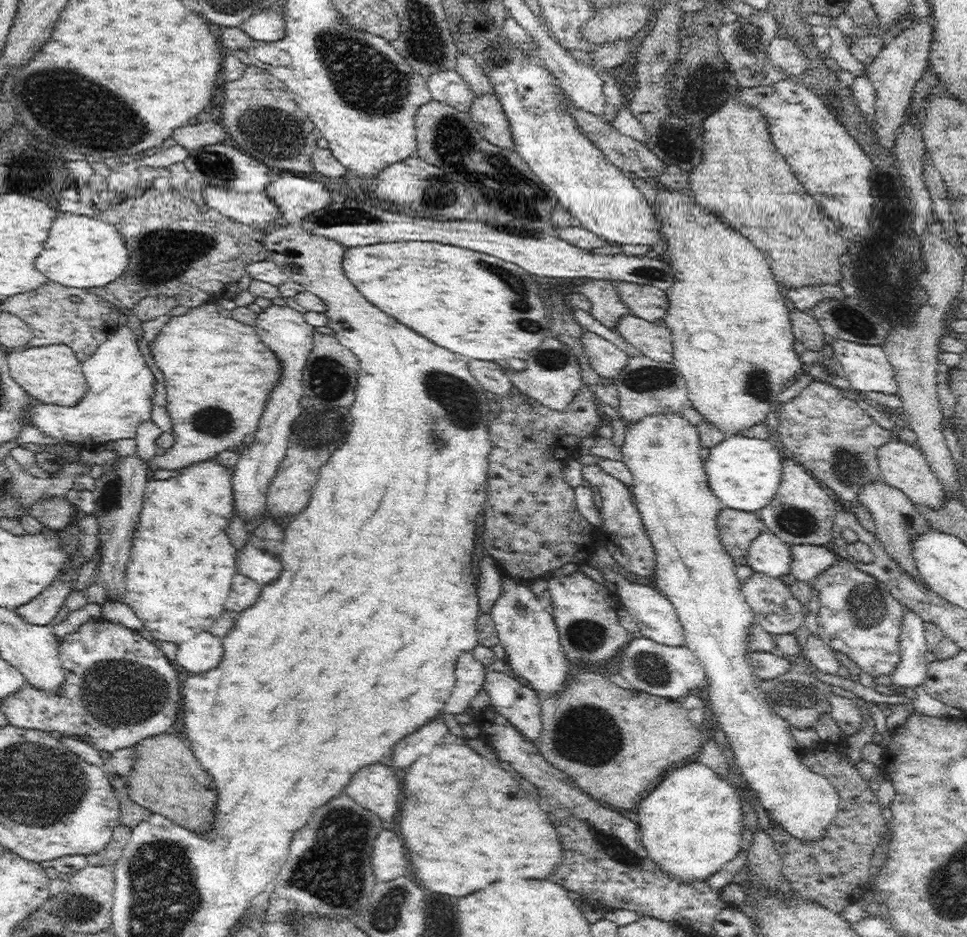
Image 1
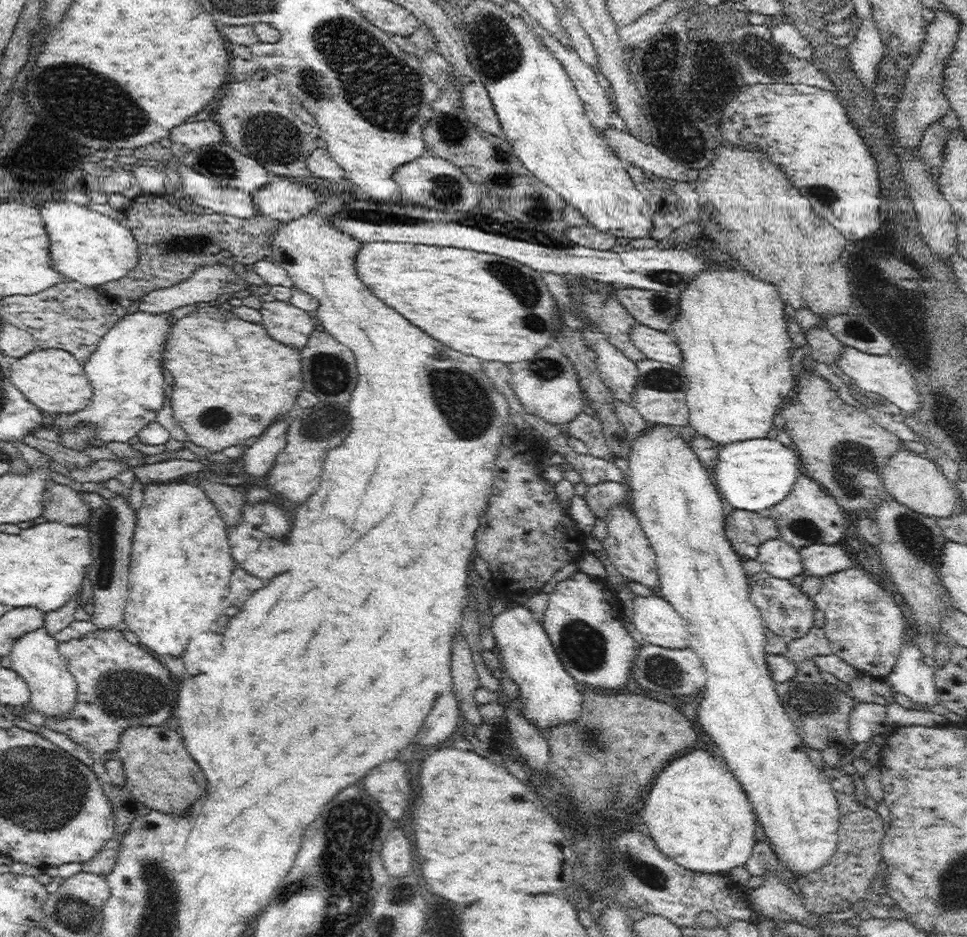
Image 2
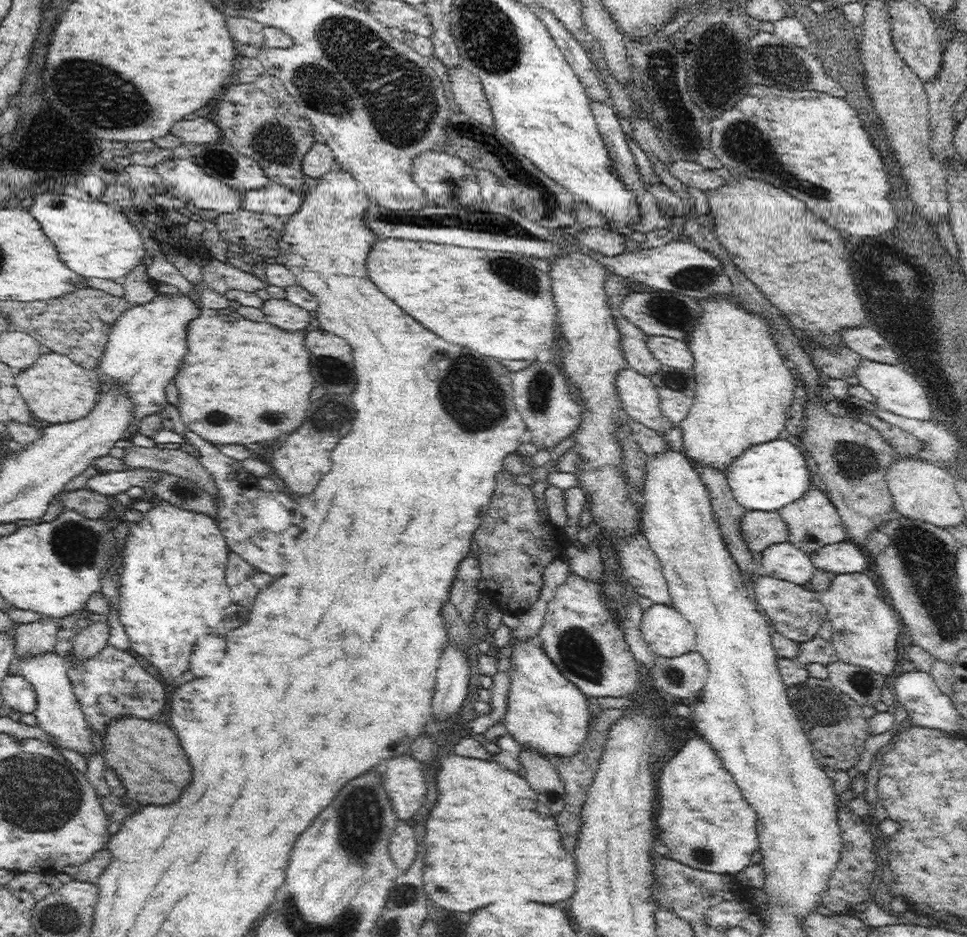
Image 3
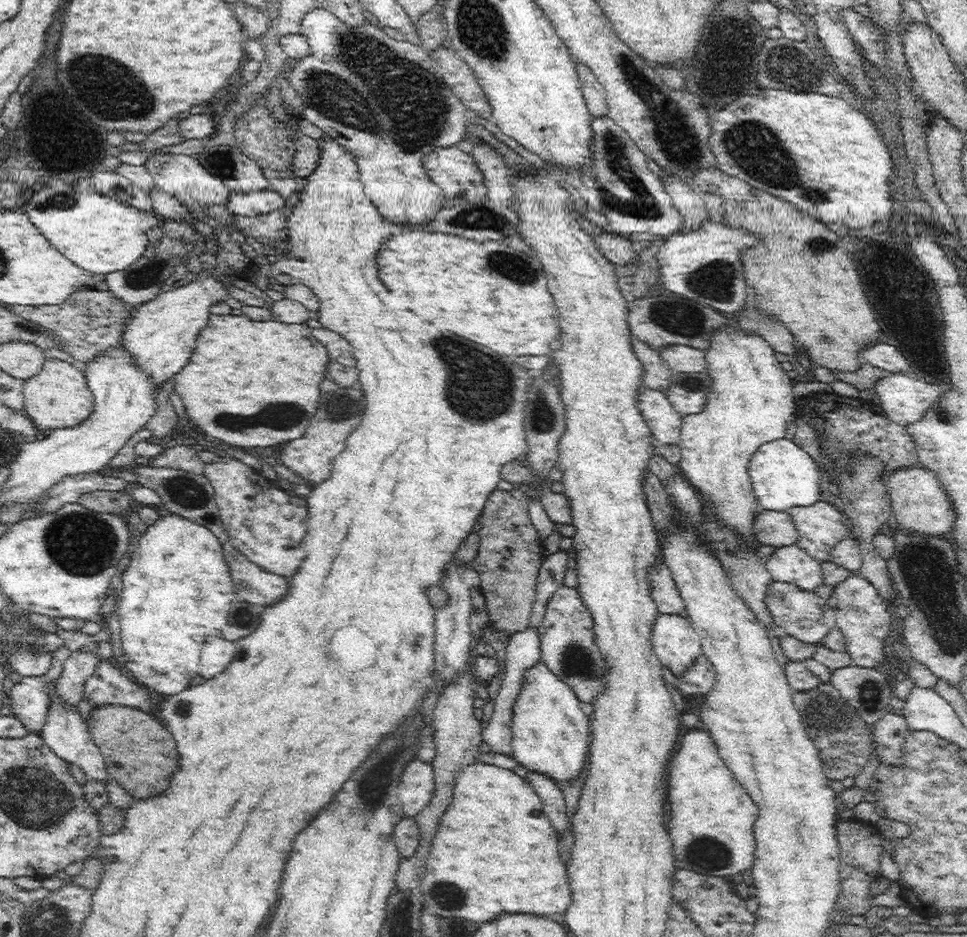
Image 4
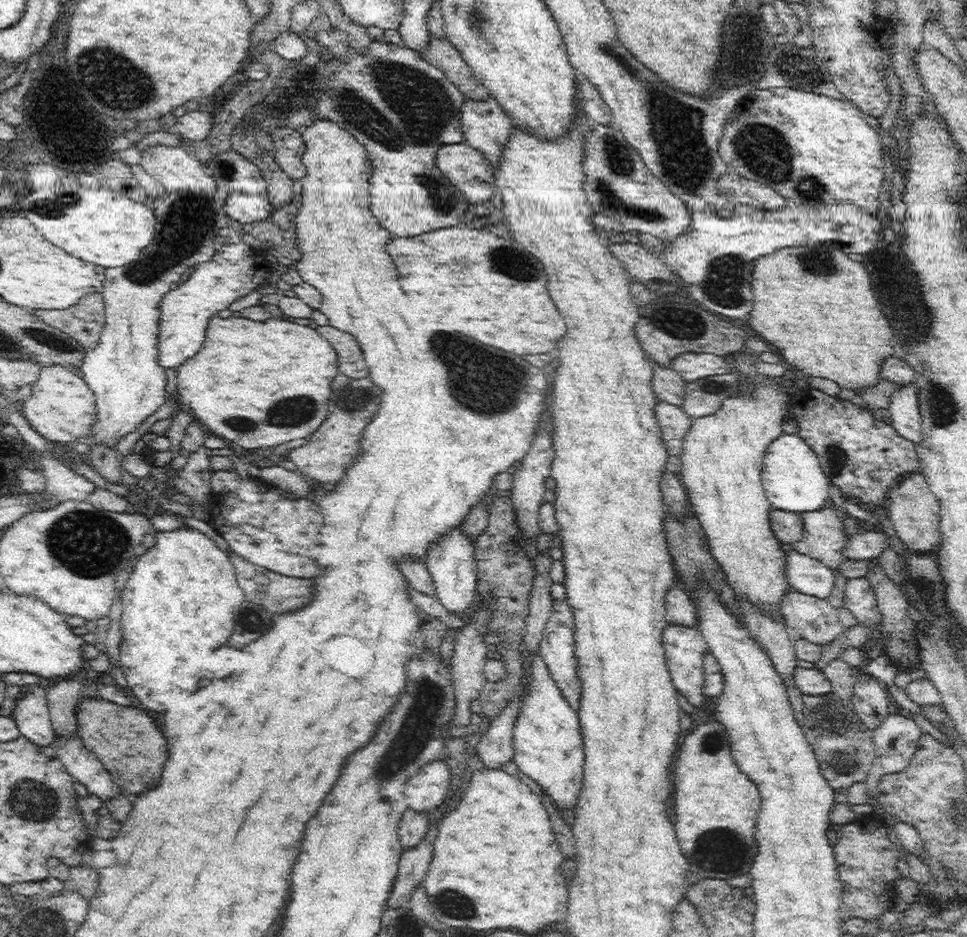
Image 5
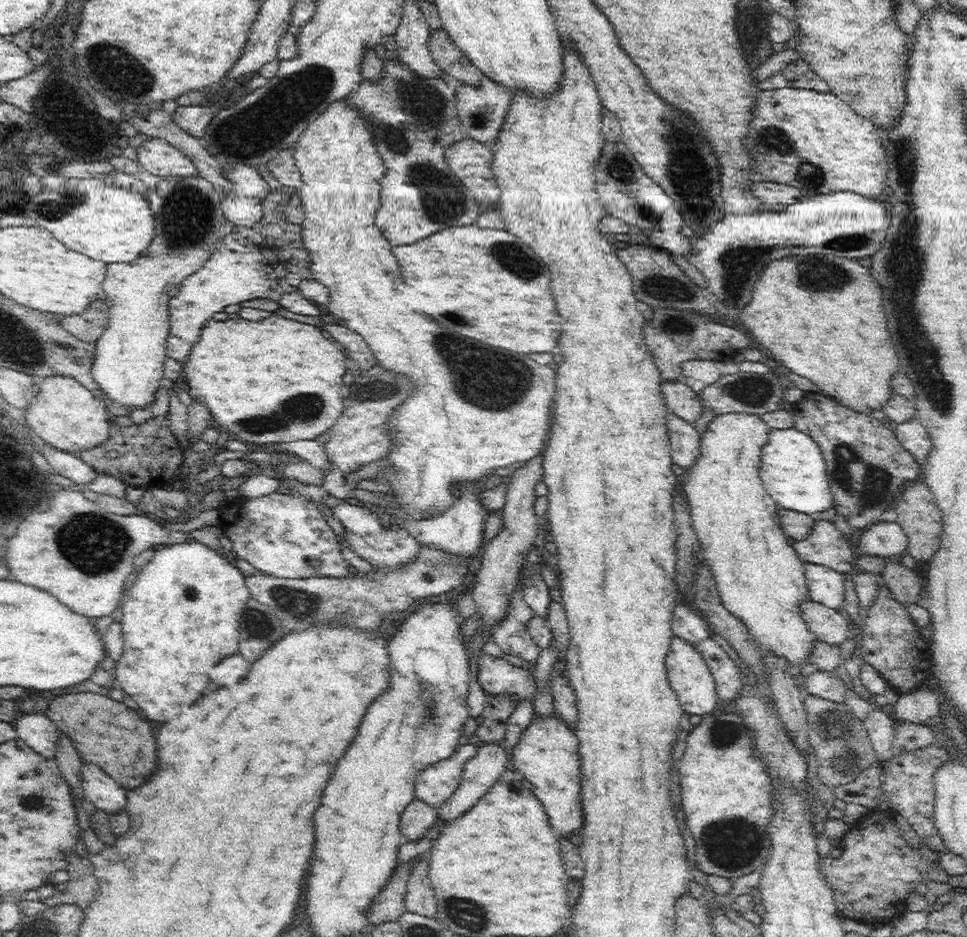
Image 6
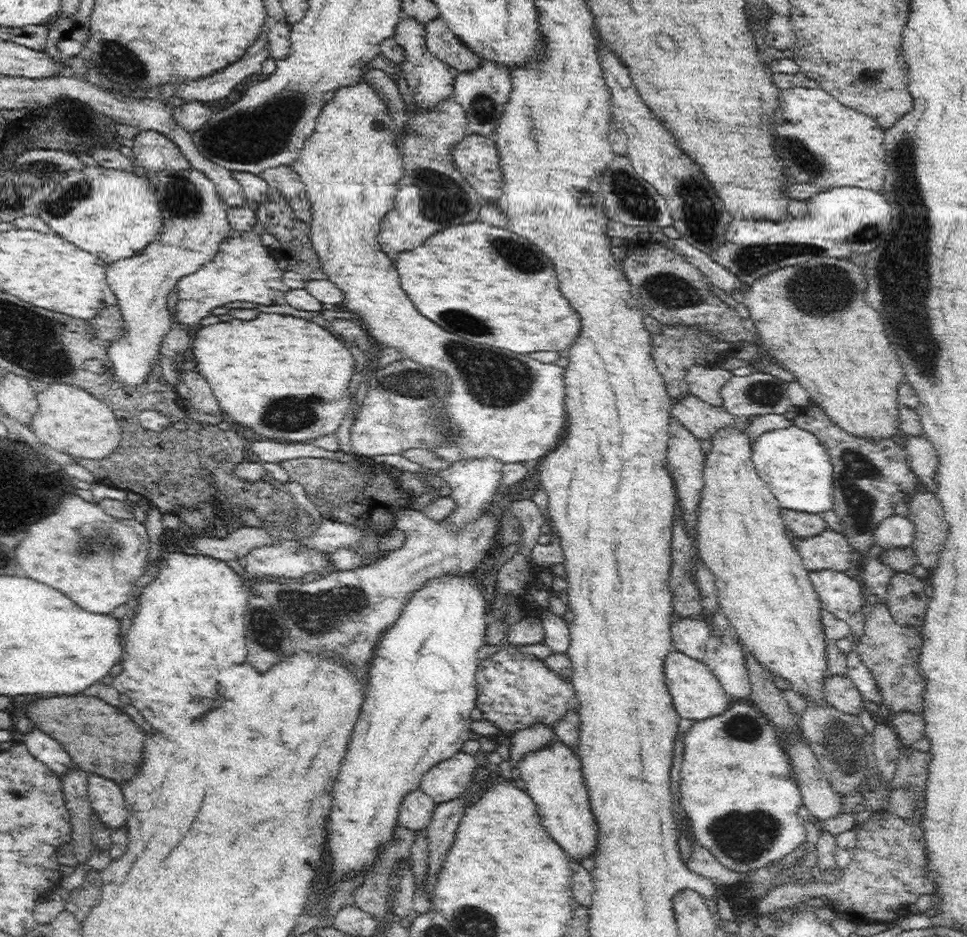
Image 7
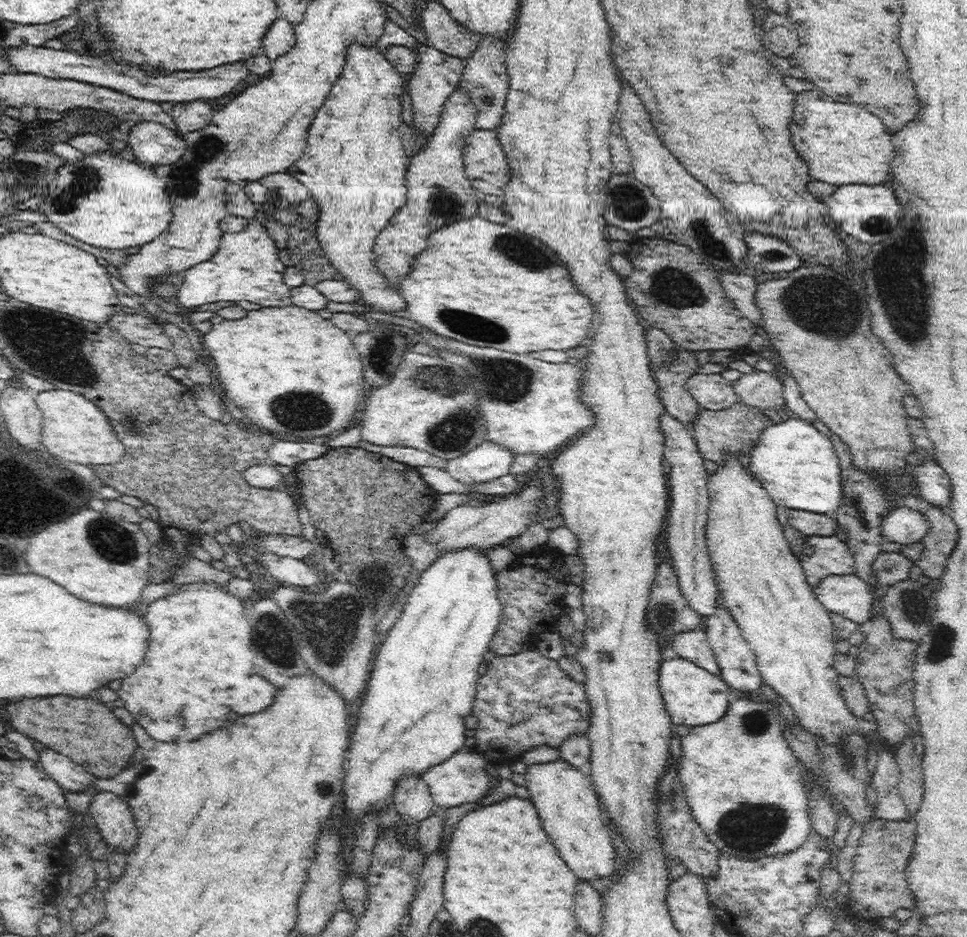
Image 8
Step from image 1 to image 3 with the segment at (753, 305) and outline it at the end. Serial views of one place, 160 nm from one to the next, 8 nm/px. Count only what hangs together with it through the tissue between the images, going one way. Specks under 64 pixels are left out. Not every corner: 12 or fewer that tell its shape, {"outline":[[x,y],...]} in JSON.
{"outline":[[708,299],[688,342],[690,464],[731,480],[778,439],[798,378],[766,323]]}

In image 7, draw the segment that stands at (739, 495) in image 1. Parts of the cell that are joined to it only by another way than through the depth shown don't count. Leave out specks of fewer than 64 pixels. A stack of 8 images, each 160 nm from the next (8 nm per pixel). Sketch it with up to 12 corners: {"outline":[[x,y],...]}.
{"outline":[[794,422],[752,439],[758,476],[782,508],[834,502],[832,460]]}

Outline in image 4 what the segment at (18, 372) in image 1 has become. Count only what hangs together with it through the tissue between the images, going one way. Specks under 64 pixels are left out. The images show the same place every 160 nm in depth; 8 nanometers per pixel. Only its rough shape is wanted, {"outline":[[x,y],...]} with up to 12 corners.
{"outline":[[46,360],[25,381],[36,428],[78,427],[95,408],[80,368]]}

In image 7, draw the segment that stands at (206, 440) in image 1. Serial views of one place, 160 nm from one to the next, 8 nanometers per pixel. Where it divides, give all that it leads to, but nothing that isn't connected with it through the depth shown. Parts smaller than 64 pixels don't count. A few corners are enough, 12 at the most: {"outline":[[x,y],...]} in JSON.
{"outline":[[312,320],[194,332],[221,412],[262,439],[340,428],[356,358]]}

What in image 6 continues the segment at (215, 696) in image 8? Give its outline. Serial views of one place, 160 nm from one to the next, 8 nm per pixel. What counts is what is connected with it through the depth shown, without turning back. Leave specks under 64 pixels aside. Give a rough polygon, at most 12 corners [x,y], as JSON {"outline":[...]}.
{"outline":[[162,546],[114,673],[148,720],[198,702],[252,598],[230,557]]}

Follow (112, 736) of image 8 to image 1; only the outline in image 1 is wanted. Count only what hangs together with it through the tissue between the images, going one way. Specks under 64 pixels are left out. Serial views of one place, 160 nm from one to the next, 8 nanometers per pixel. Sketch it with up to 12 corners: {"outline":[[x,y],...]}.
{"outline":[[167,731],[132,746],[127,793],[186,828],[212,820],[216,788]]}

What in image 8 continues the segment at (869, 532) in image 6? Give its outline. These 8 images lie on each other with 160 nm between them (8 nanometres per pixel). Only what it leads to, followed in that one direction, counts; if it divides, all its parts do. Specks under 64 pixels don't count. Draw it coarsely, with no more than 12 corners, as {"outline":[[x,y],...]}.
{"outline":[[903,504],[888,512],[885,539],[907,545],[930,532],[925,513]]}

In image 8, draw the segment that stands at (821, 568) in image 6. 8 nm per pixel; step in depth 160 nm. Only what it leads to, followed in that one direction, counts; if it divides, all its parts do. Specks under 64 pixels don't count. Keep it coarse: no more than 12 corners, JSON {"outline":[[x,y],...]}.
{"outline":[[855,573],[824,579],[815,594],[829,614],[858,625],[877,598]]}

